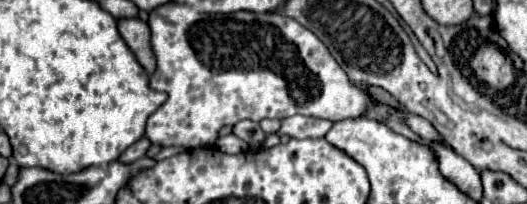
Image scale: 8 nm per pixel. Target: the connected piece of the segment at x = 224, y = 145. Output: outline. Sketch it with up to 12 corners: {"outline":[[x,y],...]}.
{"outline":[[235,134],[217,140],[217,148],[225,154],[241,154],[247,144]]}

